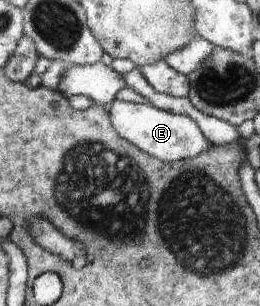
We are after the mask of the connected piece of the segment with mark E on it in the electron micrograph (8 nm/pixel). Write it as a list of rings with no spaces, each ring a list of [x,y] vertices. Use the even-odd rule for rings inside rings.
[[[114,99],[107,107],[110,114],[110,123],[120,137],[133,143],[138,149],[148,155],[160,159],[162,162],[174,163],[184,158],[196,157],[202,151],[208,151],[212,145],[195,121],[185,115],[166,113],[156,109],[152,104],[135,104],[132,102]]]

